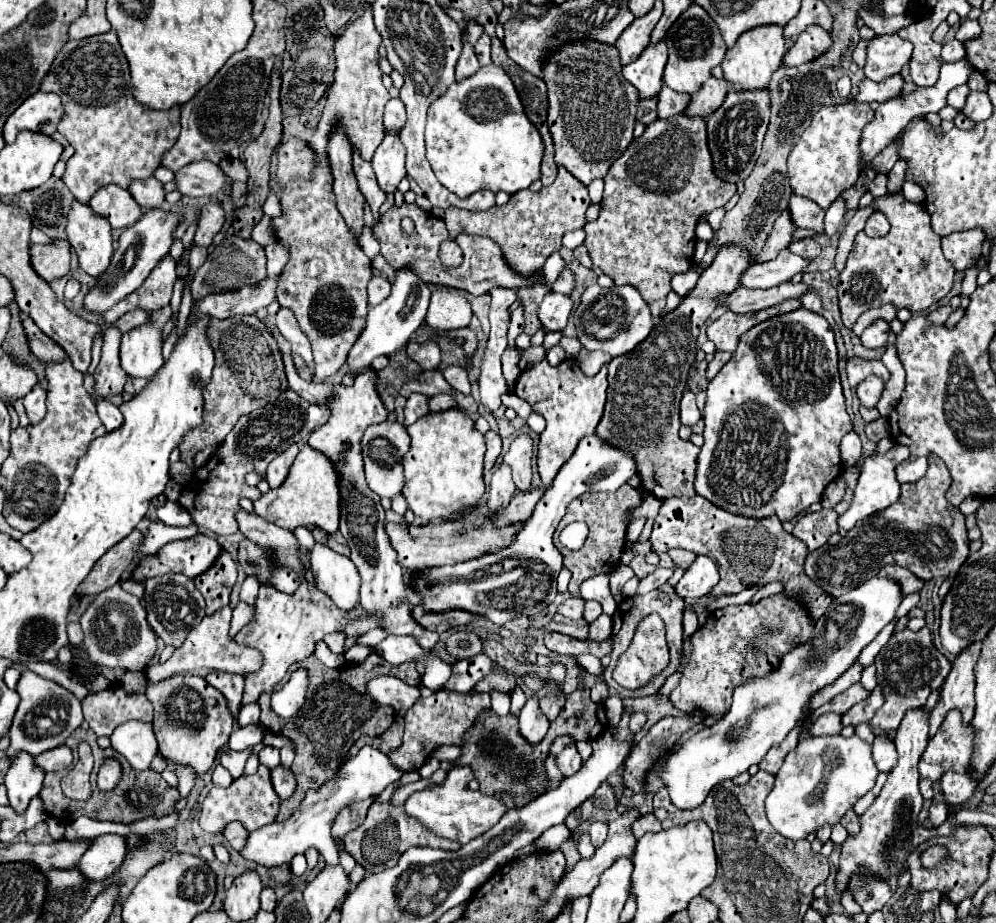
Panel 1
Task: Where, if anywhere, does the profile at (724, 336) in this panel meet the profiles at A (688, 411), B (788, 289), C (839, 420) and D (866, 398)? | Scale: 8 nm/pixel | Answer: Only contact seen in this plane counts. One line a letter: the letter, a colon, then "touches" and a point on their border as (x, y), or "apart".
A: apart
B: touches (763, 308)
C: touches (760, 323)
D: apart

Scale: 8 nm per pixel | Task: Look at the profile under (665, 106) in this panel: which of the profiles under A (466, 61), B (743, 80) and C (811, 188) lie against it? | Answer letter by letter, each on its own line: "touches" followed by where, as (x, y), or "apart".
A: apart
B: apart
C: apart

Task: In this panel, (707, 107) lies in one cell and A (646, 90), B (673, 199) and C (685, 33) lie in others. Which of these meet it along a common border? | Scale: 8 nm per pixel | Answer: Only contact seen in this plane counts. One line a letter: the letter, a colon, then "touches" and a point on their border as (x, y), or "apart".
A: apart
B: touches (694, 115)
C: touches (701, 86)

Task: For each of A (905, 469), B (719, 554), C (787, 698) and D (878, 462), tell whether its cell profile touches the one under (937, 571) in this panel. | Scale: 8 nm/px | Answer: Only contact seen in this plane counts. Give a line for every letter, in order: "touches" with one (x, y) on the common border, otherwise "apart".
A: touches (920, 477)
B: touches (814, 581)
C: touches (855, 587)
D: touches (878, 511)

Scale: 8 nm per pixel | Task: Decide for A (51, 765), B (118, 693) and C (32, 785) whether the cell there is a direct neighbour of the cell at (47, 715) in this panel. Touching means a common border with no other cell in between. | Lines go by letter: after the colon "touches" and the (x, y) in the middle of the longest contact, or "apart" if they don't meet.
A: touches (49, 749)
B: touches (82, 710)
C: touches (23, 752)

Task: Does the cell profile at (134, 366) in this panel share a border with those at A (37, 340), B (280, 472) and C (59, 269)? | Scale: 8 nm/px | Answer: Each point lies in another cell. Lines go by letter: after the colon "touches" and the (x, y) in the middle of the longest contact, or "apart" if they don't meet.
A: apart
B: apart
C: apart

